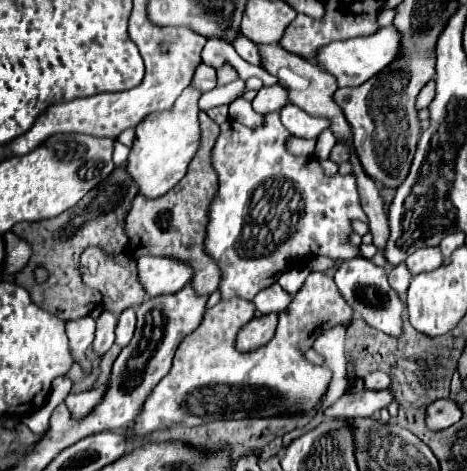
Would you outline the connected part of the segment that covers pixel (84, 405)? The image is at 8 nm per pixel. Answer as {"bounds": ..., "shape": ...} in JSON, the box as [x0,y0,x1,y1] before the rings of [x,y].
{"bounds":[64,385,104,417],"shape":[[[100,385],[98,389],[90,389],[90,391],[84,391],[84,393],[70,393],[64,403],[68,405],[68,409],[72,411],[74,417],[84,417],[88,415],[98,403],[100,403],[100,395],[104,393],[104,385]]]}

